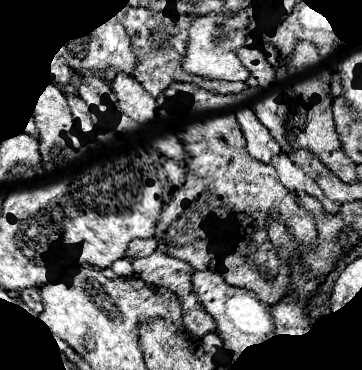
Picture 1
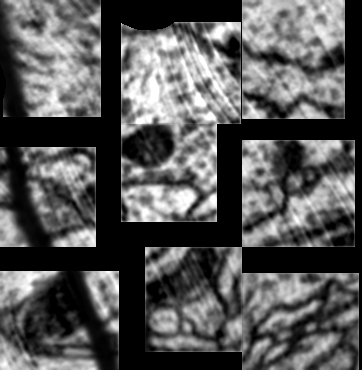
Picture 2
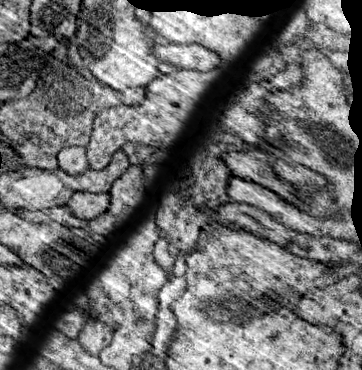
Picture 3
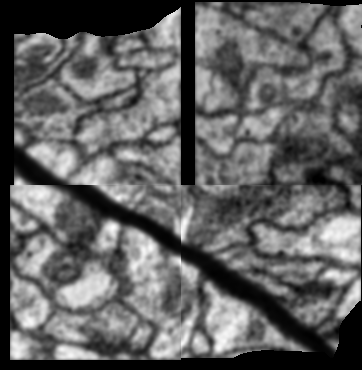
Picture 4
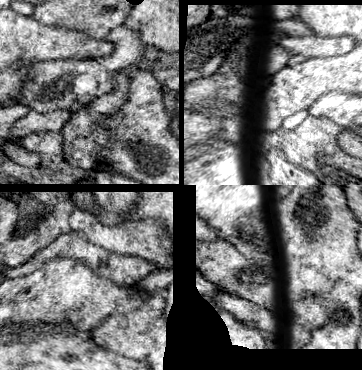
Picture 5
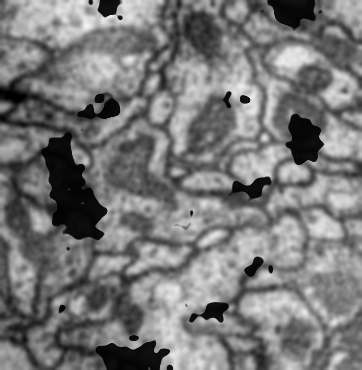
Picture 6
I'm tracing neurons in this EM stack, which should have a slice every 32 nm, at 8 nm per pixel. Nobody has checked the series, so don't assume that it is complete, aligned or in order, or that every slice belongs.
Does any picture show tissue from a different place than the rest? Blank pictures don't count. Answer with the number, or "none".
2

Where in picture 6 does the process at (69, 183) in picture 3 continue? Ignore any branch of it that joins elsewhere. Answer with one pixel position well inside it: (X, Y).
(346, 194)

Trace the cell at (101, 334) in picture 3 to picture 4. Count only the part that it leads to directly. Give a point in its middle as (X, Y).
(143, 336)

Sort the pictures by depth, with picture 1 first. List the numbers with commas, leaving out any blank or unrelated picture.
1, 4, 6, 5, 3

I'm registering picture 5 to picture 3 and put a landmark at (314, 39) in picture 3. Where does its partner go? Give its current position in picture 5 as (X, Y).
(141, 58)

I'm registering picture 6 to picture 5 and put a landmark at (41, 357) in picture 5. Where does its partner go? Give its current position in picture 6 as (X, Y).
(78, 18)

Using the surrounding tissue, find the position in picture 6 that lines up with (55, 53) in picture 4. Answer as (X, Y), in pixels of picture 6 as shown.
(330, 363)

